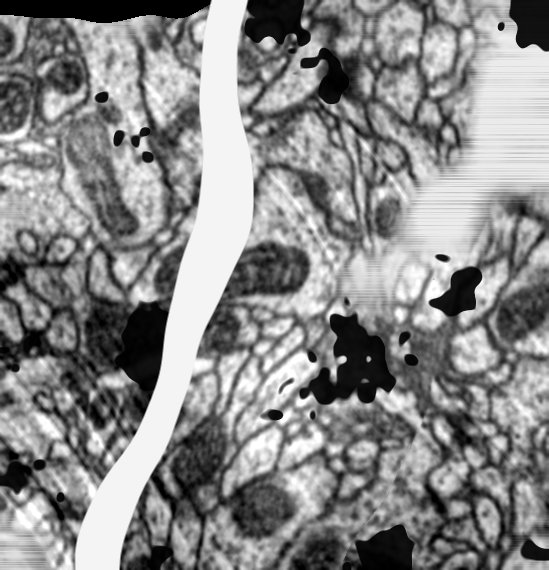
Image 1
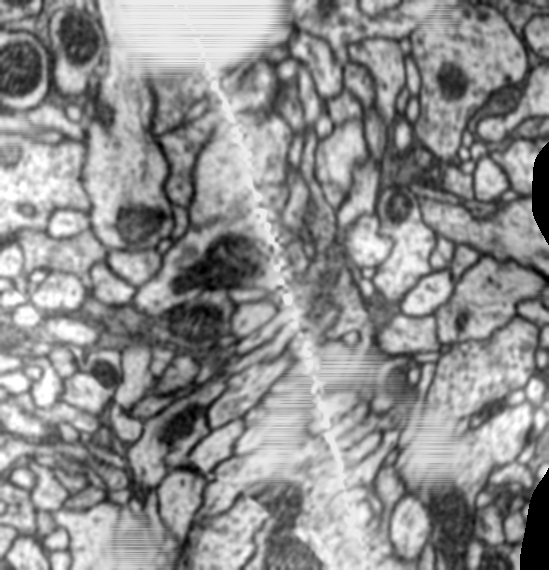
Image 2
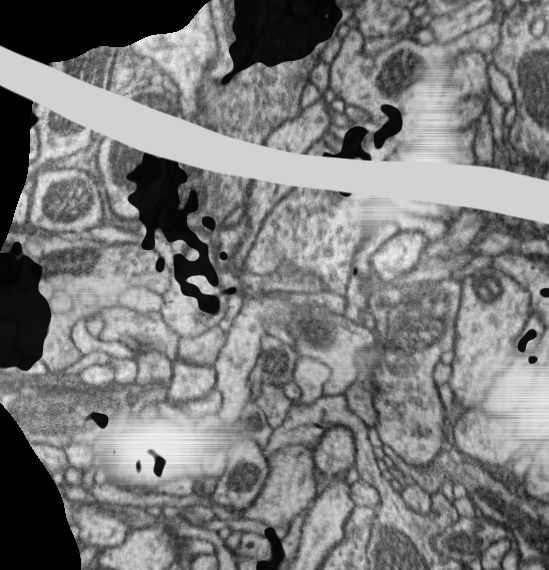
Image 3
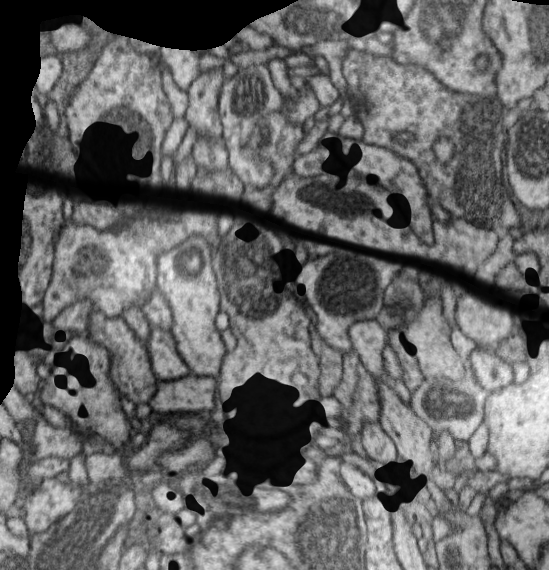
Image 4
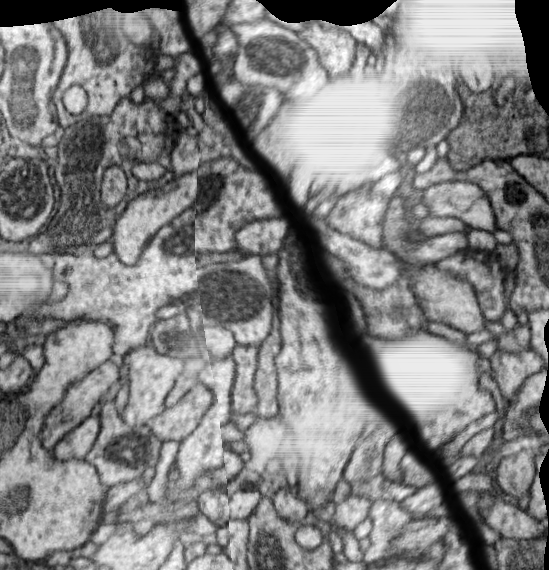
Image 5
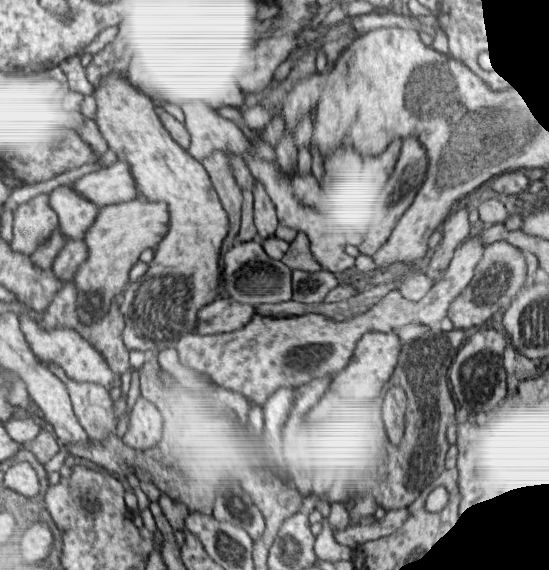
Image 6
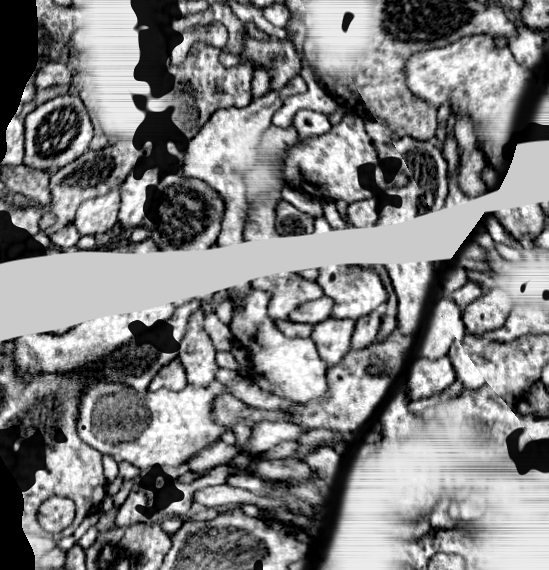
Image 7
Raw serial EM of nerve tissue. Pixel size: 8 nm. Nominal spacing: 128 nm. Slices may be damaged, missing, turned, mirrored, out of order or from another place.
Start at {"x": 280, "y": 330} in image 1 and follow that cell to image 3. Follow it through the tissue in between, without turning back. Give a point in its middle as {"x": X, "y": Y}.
{"x": 311, "y": 372}

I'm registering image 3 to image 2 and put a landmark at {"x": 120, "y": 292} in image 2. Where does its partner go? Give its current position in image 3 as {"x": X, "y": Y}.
{"x": 204, "y": 362}

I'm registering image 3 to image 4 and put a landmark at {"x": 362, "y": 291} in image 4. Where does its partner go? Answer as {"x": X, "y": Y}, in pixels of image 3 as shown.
{"x": 300, "y": 337}

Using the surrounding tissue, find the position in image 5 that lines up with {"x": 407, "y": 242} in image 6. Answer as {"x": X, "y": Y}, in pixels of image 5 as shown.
{"x": 62, "y": 366}

